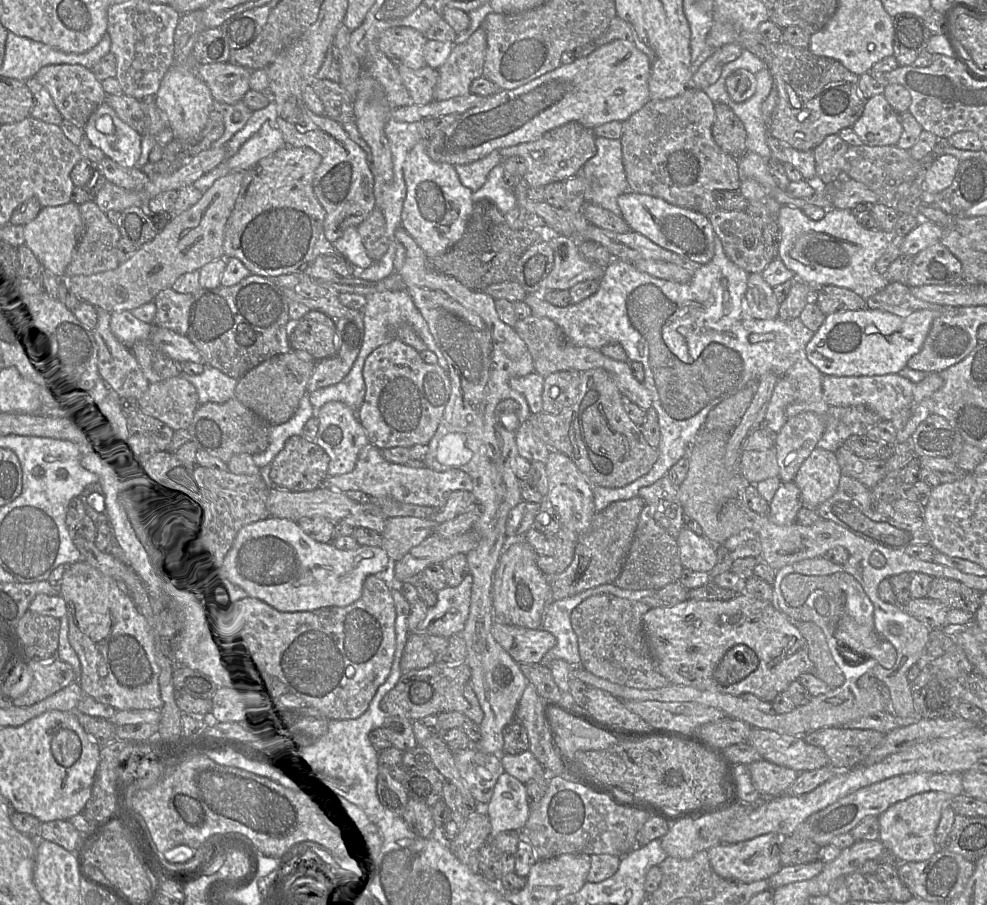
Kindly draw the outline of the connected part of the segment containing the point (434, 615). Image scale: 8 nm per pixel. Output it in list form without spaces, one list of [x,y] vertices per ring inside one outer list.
[[[468,574],[457,587],[446,586],[437,592],[437,603],[430,607],[415,632],[425,632],[429,624],[446,613],[458,613],[468,619],[473,578]]]

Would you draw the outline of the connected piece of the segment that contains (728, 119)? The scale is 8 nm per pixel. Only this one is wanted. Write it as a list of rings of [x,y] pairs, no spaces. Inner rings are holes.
[[[716,103],[712,135],[716,144],[735,159],[746,152],[746,131],[742,121],[725,104]]]

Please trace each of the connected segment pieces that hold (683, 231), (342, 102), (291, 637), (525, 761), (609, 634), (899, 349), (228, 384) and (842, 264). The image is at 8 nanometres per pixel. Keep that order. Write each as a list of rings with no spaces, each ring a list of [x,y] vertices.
[[[634,192],[620,195],[617,203],[621,210],[621,217],[632,231],[642,234],[660,247],[699,265],[707,264],[712,260],[716,234],[709,217],[672,205],[661,198]]]
[[[314,79],[311,86],[324,106],[324,115],[344,124],[354,121],[353,99],[340,84],[329,79]]]
[[[375,574],[366,577],[362,595],[356,602],[345,607],[327,607],[313,611],[301,612],[281,612],[269,606],[265,602],[252,596],[241,593],[223,606],[223,629],[228,645],[238,657],[247,657],[253,665],[262,670],[267,676],[274,677],[283,687],[283,690],[291,693],[296,698],[296,703],[306,704],[318,710],[324,717],[330,720],[356,719],[364,714],[369,708],[377,689],[385,682],[391,671],[395,649],[396,632],[395,620],[396,609],[391,594],[391,589],[387,586],[383,574]]]
[[[530,751],[517,755],[501,754],[504,772],[523,784],[529,781],[546,781],[546,771]]]
[[[609,594],[586,598],[571,614],[578,639],[580,665],[593,675],[622,686],[649,690],[669,685],[655,668],[646,639],[643,616],[649,605]]]
[[[858,309],[834,312],[826,315],[825,320],[806,345],[807,359],[823,375],[834,376],[875,376],[898,374],[907,367],[908,360],[917,354],[927,337],[935,317],[929,309],[916,310],[911,313],[893,313],[880,309]]]
[[[208,364],[204,365],[204,371],[201,374],[189,375],[181,372],[179,376],[189,381],[196,388],[199,405],[207,402],[225,403],[235,397],[238,380]]]
[[[781,206],[777,225],[780,231],[778,257],[797,279],[810,287],[834,285],[849,289],[867,300],[889,284],[885,277],[875,270],[875,263],[885,252],[892,234],[887,234],[880,229],[863,228],[850,209],[830,208],[823,219],[814,221],[808,218],[800,208]]]

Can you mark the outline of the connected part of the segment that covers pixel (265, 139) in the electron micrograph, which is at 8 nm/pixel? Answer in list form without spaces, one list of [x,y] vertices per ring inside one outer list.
[[[264,123],[236,154],[225,160],[228,171],[245,172],[284,146],[286,143],[278,126],[272,127],[269,123]]]

